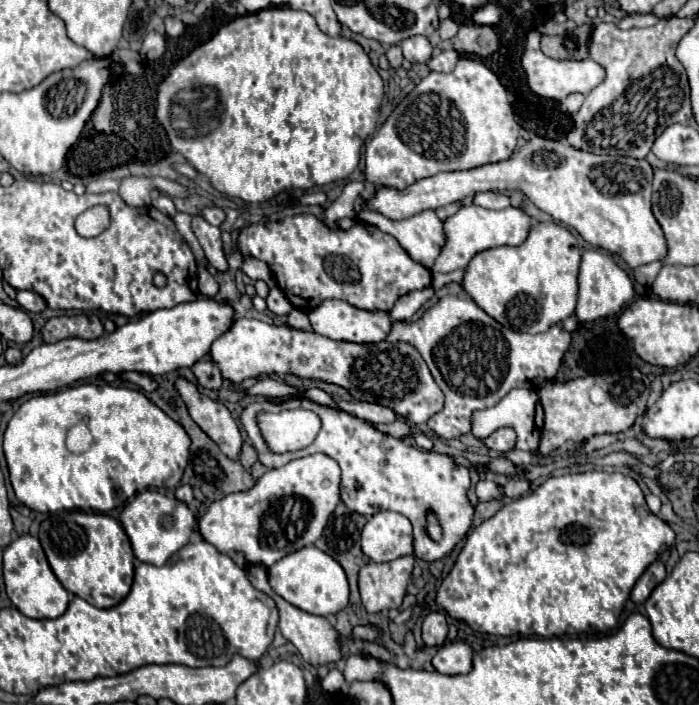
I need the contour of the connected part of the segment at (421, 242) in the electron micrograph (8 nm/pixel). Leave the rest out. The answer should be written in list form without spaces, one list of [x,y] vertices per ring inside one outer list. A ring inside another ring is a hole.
[[[360,211],[360,219],[396,237],[404,251],[418,263],[426,263],[426,257],[440,255],[440,249],[446,245],[444,223],[434,211],[422,211],[402,221],[392,221],[374,211]]]

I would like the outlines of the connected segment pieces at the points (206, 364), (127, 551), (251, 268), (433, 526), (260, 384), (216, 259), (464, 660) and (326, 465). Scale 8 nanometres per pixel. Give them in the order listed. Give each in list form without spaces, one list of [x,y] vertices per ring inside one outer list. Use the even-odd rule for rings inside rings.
[[[200,359],[200,361],[196,361],[190,369],[192,369],[196,381],[198,381],[202,387],[212,389],[212,391],[218,391],[218,389],[222,387],[222,375],[220,375],[218,367],[216,367],[210,359]]]
[[[86,511],[52,513],[40,523],[38,537],[42,537],[40,543],[52,571],[70,593],[96,607],[114,607],[130,593],[134,553],[128,535],[114,517]]]
[[[250,257],[244,259],[242,271],[244,271],[252,281],[262,279],[262,281],[266,281],[270,287],[272,287],[272,283],[276,283],[272,271],[268,269],[268,263],[264,263],[264,261],[260,261],[260,259],[250,259]]]
[[[428,513],[428,517],[426,517],[426,531],[428,531],[428,537],[432,537],[434,541],[440,541],[442,529],[440,529],[438,517],[434,513]]]
[[[266,378],[258,380],[258,382],[248,389],[241,389],[241,391],[250,396],[271,396],[281,397],[286,395],[298,395],[300,392],[292,386],[284,384],[280,379]]]
[[[196,215],[192,219],[192,229],[194,229],[194,233],[196,233],[196,237],[198,237],[198,241],[200,241],[202,249],[204,249],[204,255],[206,255],[208,263],[220,273],[228,271],[228,261],[226,261],[224,251],[222,251],[220,229],[210,225],[208,221],[204,221],[200,215]]]
[[[462,641],[448,643],[432,657],[432,665],[442,675],[468,673],[472,669],[472,649]]]
[[[316,453],[294,459],[280,469],[264,473],[252,489],[230,493],[214,501],[200,519],[198,529],[222,553],[242,551],[250,563],[274,565],[288,553],[314,545],[340,501],[340,467],[328,455]]]

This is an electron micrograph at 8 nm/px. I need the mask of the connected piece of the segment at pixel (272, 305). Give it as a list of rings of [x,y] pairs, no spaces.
[[[280,287],[270,289],[270,295],[266,297],[266,303],[268,303],[268,309],[276,315],[288,315],[292,311],[292,303],[284,297]]]

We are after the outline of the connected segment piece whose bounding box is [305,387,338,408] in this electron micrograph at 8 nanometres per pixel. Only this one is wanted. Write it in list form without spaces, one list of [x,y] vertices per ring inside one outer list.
[[[317,387],[307,390],[305,392],[305,397],[307,399],[311,399],[312,401],[320,405],[338,408],[336,401],[334,401],[334,399],[329,394],[327,394],[325,391]]]

